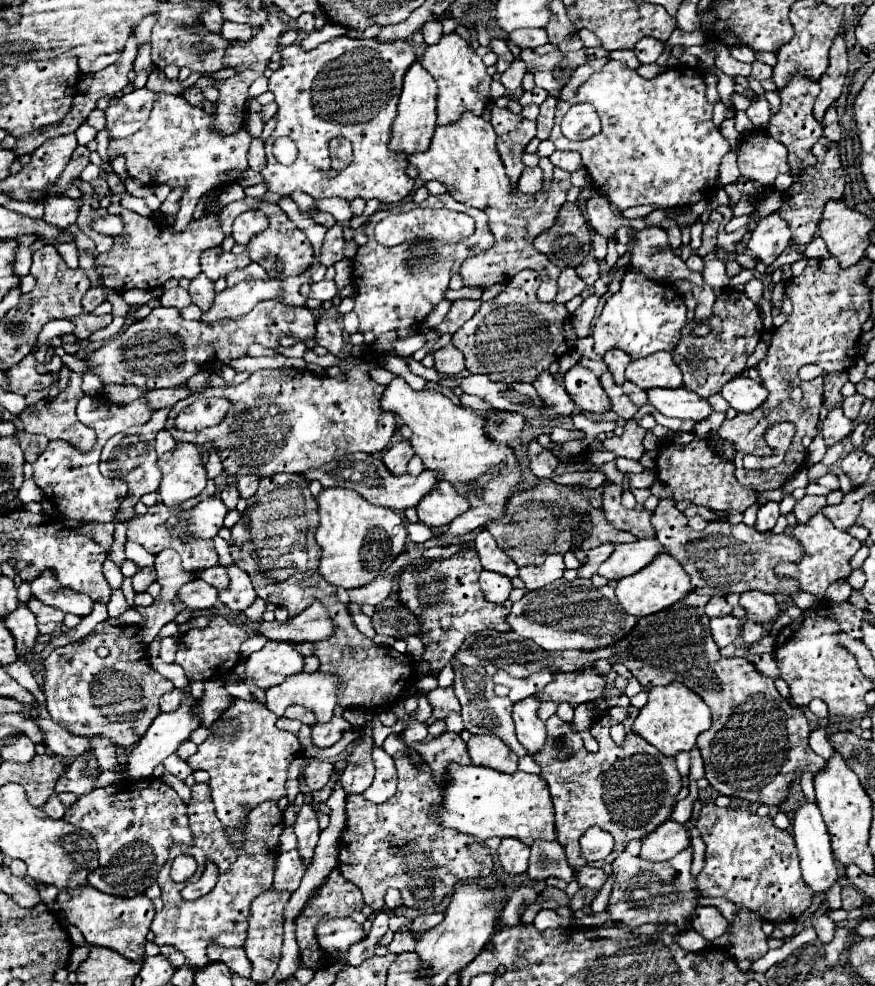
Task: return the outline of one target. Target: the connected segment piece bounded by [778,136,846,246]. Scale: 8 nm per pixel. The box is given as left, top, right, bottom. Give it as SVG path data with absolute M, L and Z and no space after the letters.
M824 136L812 146L812 154L816 156L816 164L802 170L798 180L782 194L784 196L784 204L778 210L778 214L782 216L782 220L788 222L790 230L792 230L792 242L796 246L804 246L808 244L818 228L818 222L822 218L822 210L824 204L828 200L840 200L844 194L844 168L840 164L838 158L838 144L826 140Z

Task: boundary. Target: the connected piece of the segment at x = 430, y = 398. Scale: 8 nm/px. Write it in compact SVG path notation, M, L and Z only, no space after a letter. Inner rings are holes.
M396 378L388 384L380 406L384 410L392 410L402 424L410 426L414 436L410 440L416 456L424 462L426 470L436 470L440 480L450 482L460 496L468 498L470 510L458 516L452 522L452 534L462 536L476 528L482 528L486 522L500 520L506 514L508 498L512 496L512 488L522 482L522 470L518 464L518 456L510 446L496 444L488 438L484 428L484 416L454 404L450 398L436 390L414 392L404 378ZM504 464L502 470L498 466ZM492 474L492 478L486 478Z

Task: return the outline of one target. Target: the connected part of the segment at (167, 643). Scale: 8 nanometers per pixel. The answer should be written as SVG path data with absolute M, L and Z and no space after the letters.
M166 638L162 642L162 652L160 656L166 660L166 662L174 662L174 654L176 654L176 640L174 638Z

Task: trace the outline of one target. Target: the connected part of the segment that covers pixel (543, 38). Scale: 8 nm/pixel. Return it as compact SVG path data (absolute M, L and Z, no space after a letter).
M522 28L522 30L514 30L514 32L508 34L508 38L518 48L530 48L530 50L534 50L534 48L538 48L538 46L542 46L542 44L548 42L548 36L546 36L546 30L544 28L530 28L530 30Z

